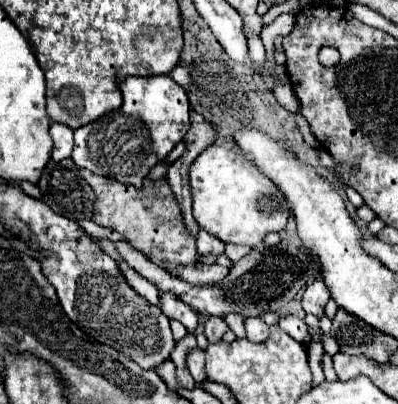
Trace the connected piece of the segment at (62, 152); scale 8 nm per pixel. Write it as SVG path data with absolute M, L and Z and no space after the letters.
M53 122L51 128L51 138L53 138L53 160L61 162L71 156L73 150L73 130L65 124Z

